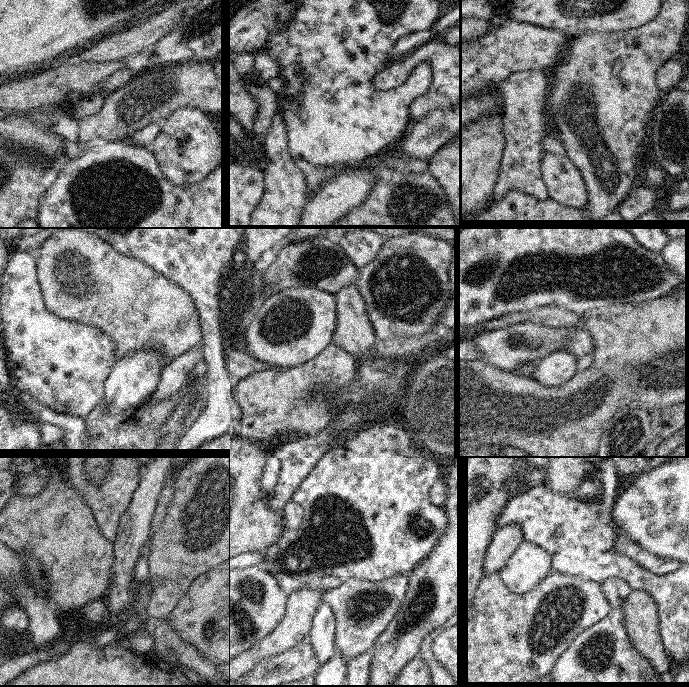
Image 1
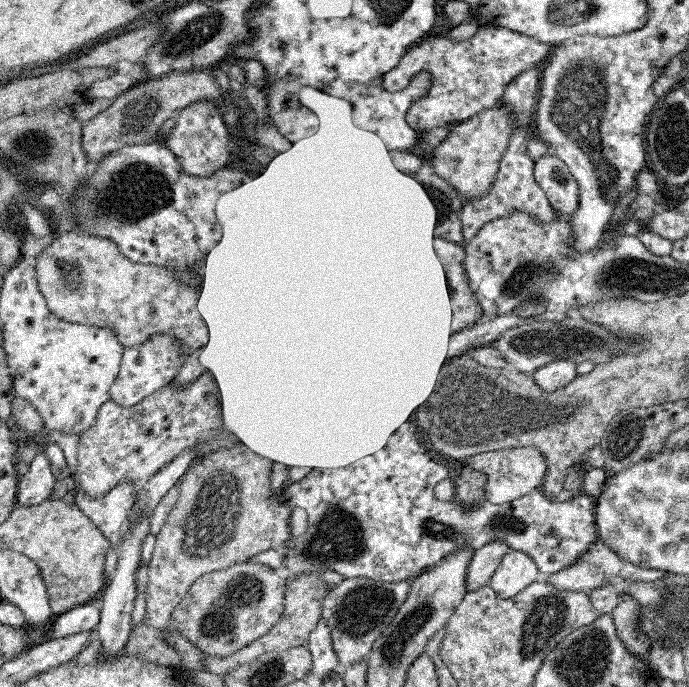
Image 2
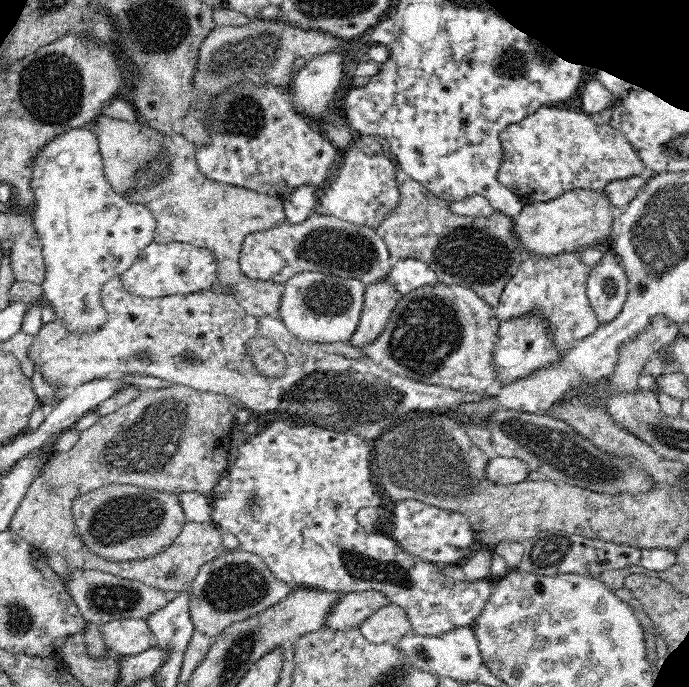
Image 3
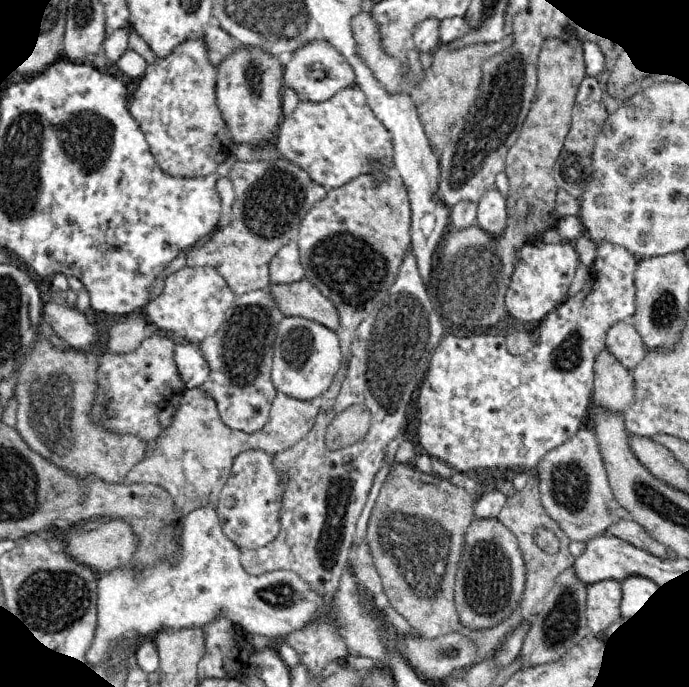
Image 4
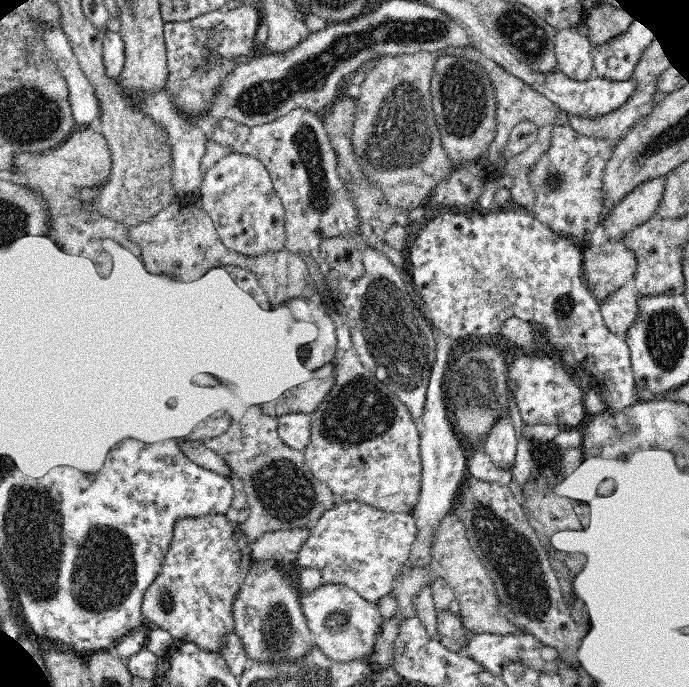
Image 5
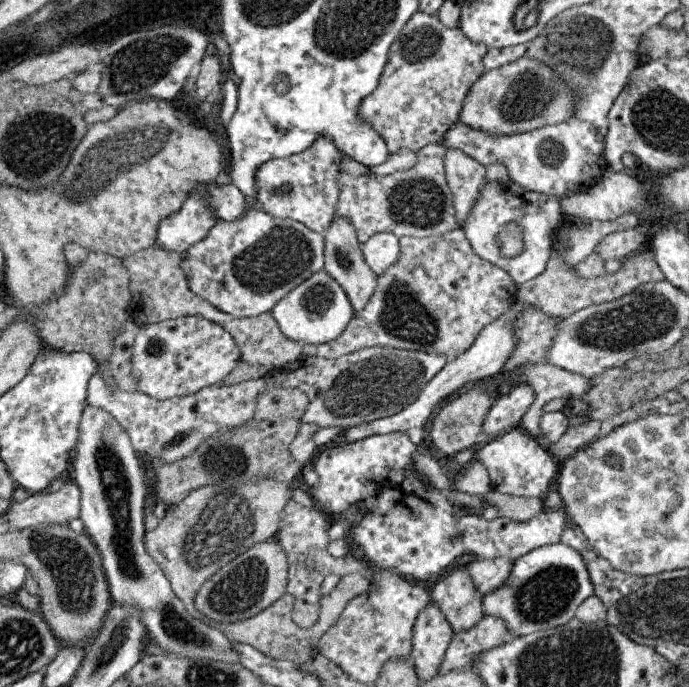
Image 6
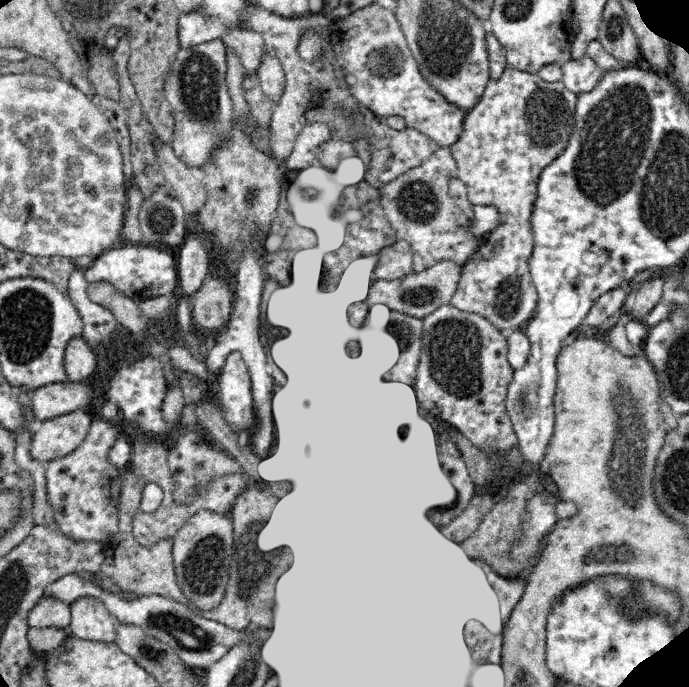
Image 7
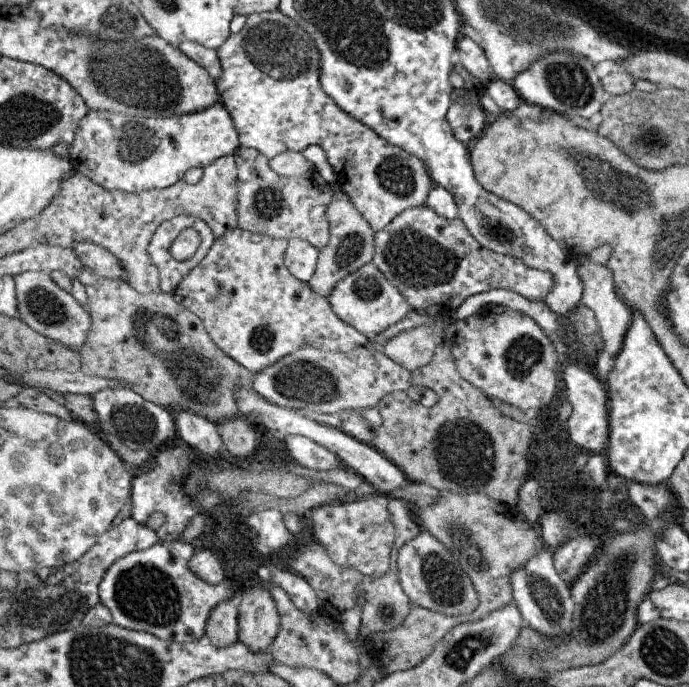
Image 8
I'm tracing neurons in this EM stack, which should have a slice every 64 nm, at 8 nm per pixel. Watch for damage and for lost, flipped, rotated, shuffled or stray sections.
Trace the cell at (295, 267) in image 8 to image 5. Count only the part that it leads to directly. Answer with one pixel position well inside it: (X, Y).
(295, 429)

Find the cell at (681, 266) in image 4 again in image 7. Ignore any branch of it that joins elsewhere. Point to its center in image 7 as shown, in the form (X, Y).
(31, 319)

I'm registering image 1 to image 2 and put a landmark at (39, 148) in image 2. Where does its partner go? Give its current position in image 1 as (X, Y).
(30, 145)

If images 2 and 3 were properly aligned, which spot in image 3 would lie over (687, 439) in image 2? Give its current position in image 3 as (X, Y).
(604, 586)

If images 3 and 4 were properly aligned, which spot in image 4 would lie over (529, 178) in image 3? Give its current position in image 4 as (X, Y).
(204, 139)

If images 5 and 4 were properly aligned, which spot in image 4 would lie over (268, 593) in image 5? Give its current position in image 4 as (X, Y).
(245, 103)

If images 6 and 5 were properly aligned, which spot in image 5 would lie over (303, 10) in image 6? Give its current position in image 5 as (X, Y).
(63, 528)

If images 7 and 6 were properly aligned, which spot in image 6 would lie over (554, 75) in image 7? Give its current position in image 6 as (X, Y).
(444, 17)

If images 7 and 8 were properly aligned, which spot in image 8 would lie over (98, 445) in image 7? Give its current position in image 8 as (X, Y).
(286, 603)

